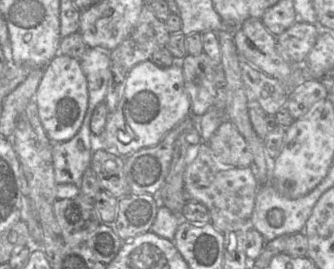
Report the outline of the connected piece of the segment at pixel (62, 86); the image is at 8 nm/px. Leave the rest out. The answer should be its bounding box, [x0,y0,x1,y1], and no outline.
[34,54,88,143]

